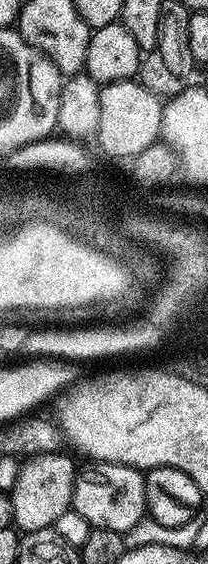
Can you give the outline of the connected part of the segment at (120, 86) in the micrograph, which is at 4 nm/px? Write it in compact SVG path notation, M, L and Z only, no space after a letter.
M140 80L116 81L101 86L99 95L99 127L95 141L109 157L129 157L136 159L147 147L158 144L162 136L162 98L152 93Z

